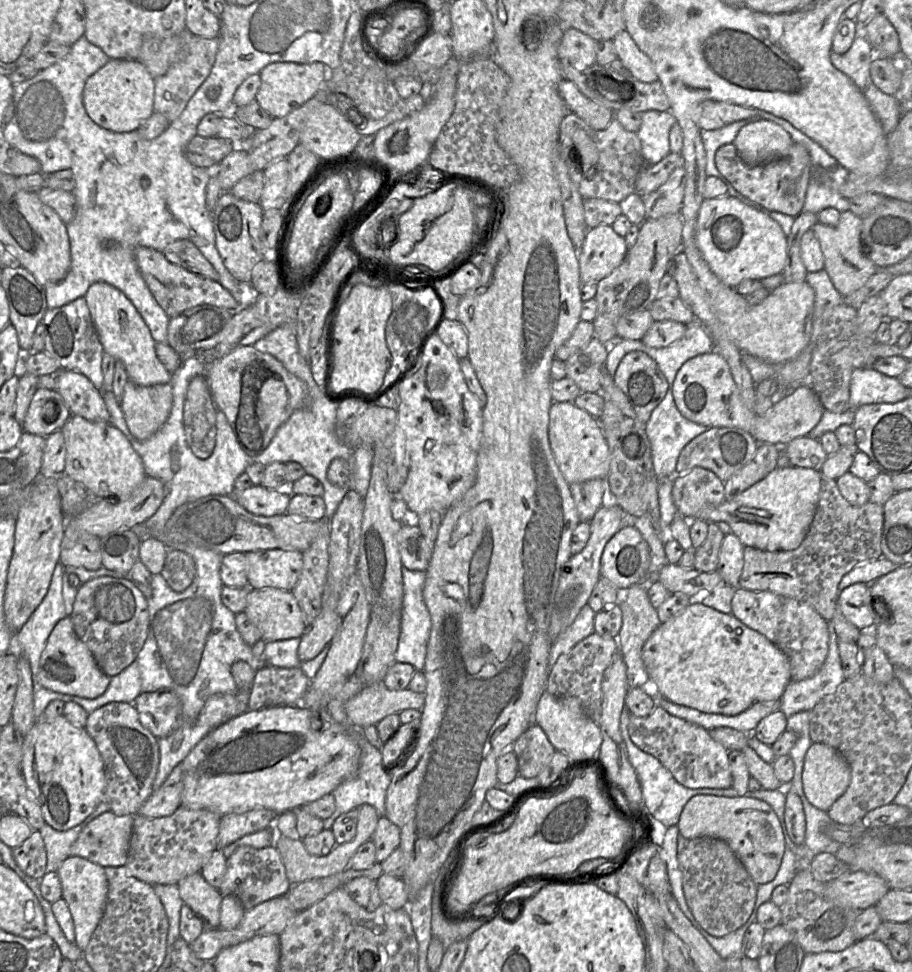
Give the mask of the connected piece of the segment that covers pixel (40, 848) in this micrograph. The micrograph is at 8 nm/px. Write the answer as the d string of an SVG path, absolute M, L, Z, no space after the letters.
M33 830L21 845L12 851L16 864L26 875L40 880L47 872L46 848L38 830Z

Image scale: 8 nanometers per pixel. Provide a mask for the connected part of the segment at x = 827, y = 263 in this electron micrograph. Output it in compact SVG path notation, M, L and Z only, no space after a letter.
M849 210L841 212L839 222L834 227L819 222L812 227L824 256L824 270L828 273L836 290L843 297L861 288L878 270L878 267L861 251L861 228L862 218Z

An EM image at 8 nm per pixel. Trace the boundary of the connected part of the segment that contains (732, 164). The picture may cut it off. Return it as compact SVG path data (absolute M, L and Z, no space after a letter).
M734 143L721 146L715 156L720 173L749 200L766 209L797 217L803 212L806 193L812 177L812 161L807 149L793 143L787 156L761 165L749 165L739 156Z

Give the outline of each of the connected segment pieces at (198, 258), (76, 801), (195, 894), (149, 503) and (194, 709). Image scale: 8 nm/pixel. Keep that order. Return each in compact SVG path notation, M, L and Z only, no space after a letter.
M176 240L163 250L163 255L172 264L212 281L219 280L219 274L200 250L189 240Z
M64 715L52 722L37 720L23 737L21 773L31 796L41 808L45 823L58 831L67 831L81 824L104 799L104 762L96 743L85 728L71 724Z
M199 872L181 879L177 887L184 904L202 919L204 930L219 928L223 896L218 889L212 887Z
M146 476L127 500L97 499L84 512L73 518L67 518L61 549L72 548L82 535L101 538L117 530L128 530L142 524L155 514L165 497L165 484L152 476Z
M186 543L177 544L170 549L185 552L195 561L196 575L187 589L180 593L175 592L170 588L161 573L156 575L152 574L150 583L135 583L137 588L147 598L149 611L148 636L136 659L141 674L141 691L145 693L168 689L173 691L182 703L181 725L168 736L158 739L160 761L158 772L153 782L154 791L162 786L172 770L183 762L198 742L210 733L210 728L202 728L196 724L199 713L207 699L214 694L236 694L238 688L231 673L231 667L235 662L244 661L255 671L258 671L264 666L300 668L311 681L316 676L330 649L330 643L328 643L316 657L309 661L302 662L297 656L301 638L292 638L266 642L262 658L255 657L252 652L252 646L248 645L242 639L237 630L235 614L231 612L221 600L221 591L224 586L220 578L222 555L212 550Z

